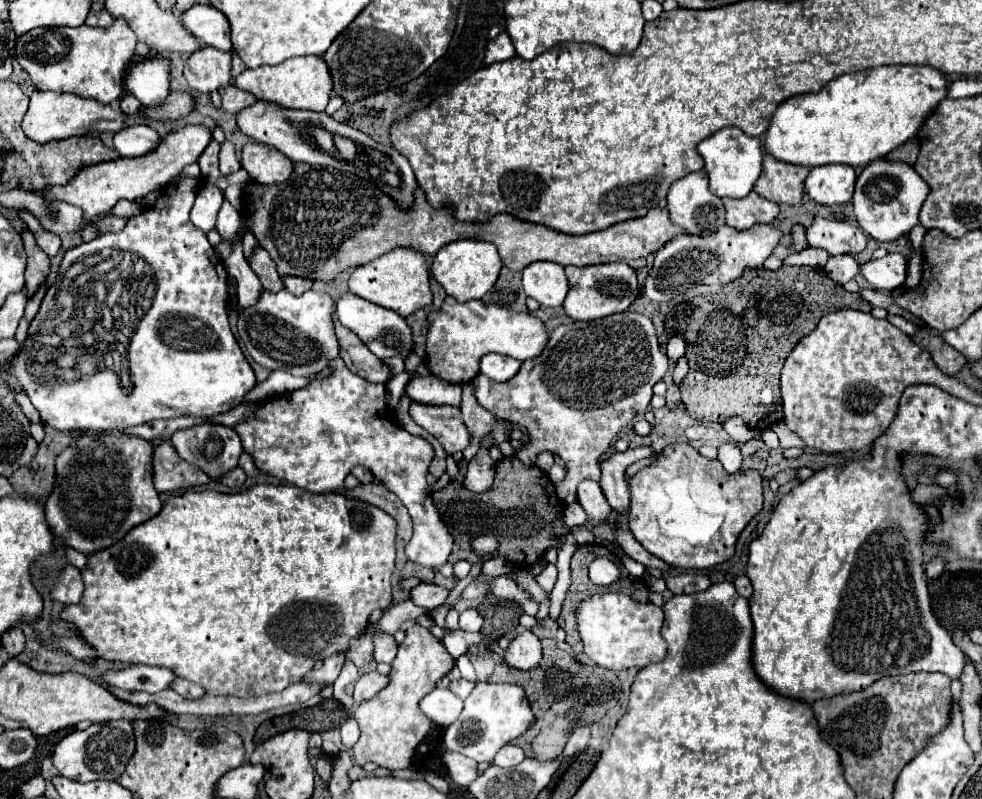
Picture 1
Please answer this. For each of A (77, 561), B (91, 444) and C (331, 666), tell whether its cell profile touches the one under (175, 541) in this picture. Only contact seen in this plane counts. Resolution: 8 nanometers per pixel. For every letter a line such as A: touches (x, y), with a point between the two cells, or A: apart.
A: touches (86, 563)
B: touches (128, 532)
C: touches (333, 655)

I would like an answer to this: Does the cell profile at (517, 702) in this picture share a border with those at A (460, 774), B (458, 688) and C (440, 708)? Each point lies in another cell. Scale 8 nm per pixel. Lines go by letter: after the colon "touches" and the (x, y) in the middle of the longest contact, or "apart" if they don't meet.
A: touches (470, 758)
B: touches (470, 692)
C: touches (458, 716)

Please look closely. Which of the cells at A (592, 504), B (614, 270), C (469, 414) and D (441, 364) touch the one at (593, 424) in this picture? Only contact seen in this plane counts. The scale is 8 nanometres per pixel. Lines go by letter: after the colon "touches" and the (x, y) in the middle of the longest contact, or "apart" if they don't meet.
A: touches (581, 483)
B: touches (602, 317)
C: touches (475, 396)
D: touches (541, 352)

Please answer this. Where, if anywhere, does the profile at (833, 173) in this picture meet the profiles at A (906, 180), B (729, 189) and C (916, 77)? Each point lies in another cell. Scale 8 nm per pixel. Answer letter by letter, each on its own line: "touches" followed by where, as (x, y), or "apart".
A: touches (853, 189)
B: apart
C: touches (834, 163)

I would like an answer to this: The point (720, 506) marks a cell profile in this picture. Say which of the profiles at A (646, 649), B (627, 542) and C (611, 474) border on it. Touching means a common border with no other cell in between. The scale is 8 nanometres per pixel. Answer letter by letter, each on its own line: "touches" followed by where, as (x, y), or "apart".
A: apart
B: touches (648, 550)
C: touches (629, 494)

